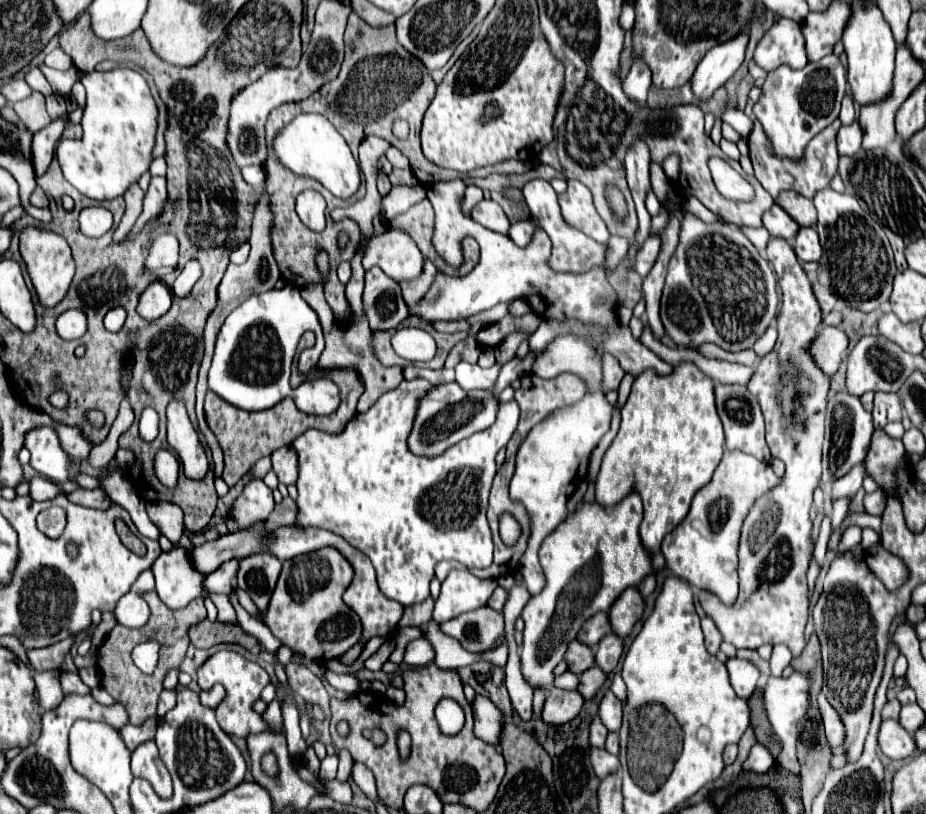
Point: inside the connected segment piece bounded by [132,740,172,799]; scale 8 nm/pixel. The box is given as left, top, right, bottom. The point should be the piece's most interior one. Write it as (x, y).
(145, 762)

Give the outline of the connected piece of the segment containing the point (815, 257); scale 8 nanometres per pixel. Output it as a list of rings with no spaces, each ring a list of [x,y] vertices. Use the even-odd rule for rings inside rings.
[[[802,227],[798,231],[794,251],[800,261],[820,261],[822,247],[820,247],[820,239],[814,227]]]

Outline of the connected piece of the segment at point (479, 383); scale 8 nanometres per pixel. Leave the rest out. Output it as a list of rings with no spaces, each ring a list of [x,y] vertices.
[[[458,363],[456,365],[456,383],[464,391],[472,389],[492,389],[496,385],[496,379],[500,375],[502,363],[494,363],[490,369],[480,369],[472,363]]]

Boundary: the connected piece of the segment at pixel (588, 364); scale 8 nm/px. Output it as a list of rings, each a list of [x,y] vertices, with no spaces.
[[[566,335],[554,339],[534,361],[532,367],[538,377],[556,377],[560,373],[576,373],[588,385],[600,383],[600,353],[588,343]]]

